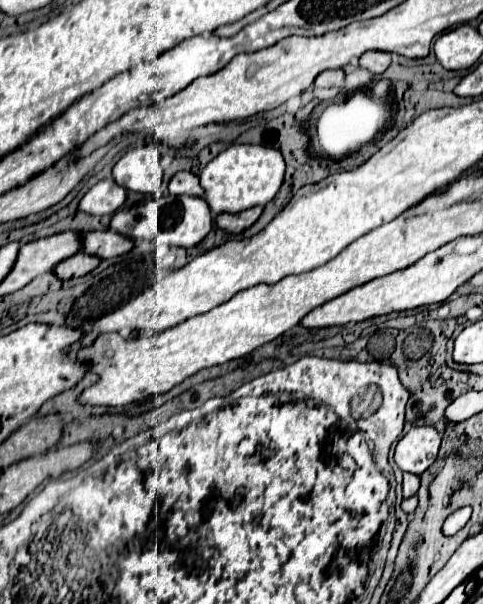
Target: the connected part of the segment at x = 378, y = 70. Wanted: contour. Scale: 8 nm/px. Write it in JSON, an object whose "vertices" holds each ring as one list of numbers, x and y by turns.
{"vertices":[[367,52,367,54,363,54,363,58,359,58,359,66,369,70,371,74,383,74,389,64,391,64,391,54]]}

